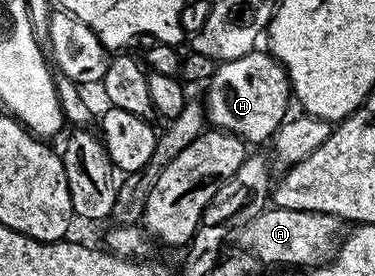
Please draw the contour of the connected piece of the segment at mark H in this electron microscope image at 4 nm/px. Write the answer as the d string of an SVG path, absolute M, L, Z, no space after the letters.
M261 48L252 50L247 56L239 56L239 60L220 63L214 69L204 90L203 103L208 121L216 129L226 130L246 144L252 144L252 142L268 143L290 113L288 110L289 102L291 106L291 91L287 72L272 54Z

